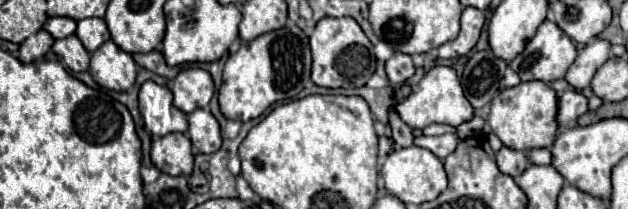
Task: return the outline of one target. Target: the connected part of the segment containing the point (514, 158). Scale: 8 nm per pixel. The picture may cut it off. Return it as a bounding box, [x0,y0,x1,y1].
[497,146,529,178]

